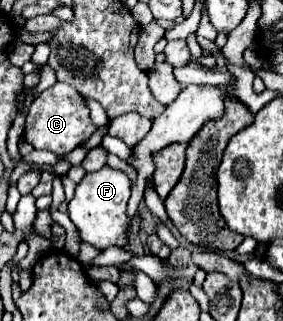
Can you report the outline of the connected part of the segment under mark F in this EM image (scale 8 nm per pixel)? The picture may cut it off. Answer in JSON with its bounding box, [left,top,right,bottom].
[68,166,130,248]

